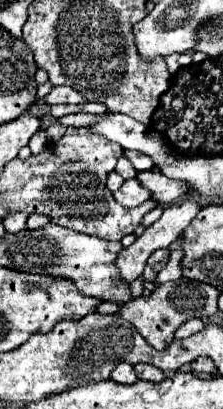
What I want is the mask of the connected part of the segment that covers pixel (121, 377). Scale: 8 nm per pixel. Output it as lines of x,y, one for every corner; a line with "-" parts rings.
119,363
119,365
113,369
111,379
117,381
117,383
135,383
135,381
137,381
137,375
133,373
133,365
129,365
129,363

